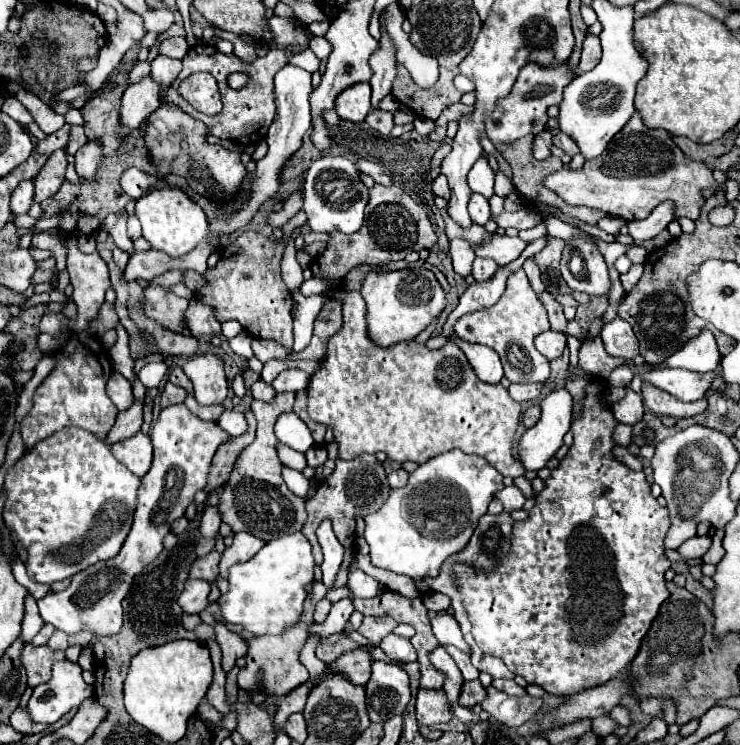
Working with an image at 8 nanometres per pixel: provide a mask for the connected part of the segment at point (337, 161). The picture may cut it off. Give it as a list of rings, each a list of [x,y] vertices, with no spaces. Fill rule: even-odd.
[[[323,156],[315,160],[307,172],[303,186],[303,212],[307,214],[307,224],[315,232],[345,232],[353,234],[363,224],[363,210],[369,200],[369,190],[359,180],[357,166],[345,156]]]

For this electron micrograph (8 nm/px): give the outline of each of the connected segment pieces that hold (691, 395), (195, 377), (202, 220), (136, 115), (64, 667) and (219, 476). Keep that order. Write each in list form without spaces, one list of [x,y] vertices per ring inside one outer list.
[[[721,364],[717,370],[699,374],[683,368],[663,368],[663,370],[653,370],[643,376],[645,382],[655,384],[657,388],[673,394],[675,398],[683,402],[695,402],[705,396],[705,392],[711,388],[713,380],[721,376]]]
[[[215,354],[193,356],[185,366],[185,374],[191,378],[195,390],[195,398],[201,404],[217,404],[227,396],[227,380],[225,380],[225,362]]]
[[[155,188],[141,196],[135,204],[135,216],[143,226],[143,238],[151,242],[155,250],[163,250],[169,256],[183,256],[191,252],[207,236],[207,216],[205,212],[179,188]]]
[[[145,76],[137,82],[133,82],[121,100],[121,126],[123,136],[127,136],[129,130],[139,128],[139,124],[159,108],[159,94],[161,86],[151,76]]]
[[[61,660],[53,664],[51,680],[39,684],[29,700],[29,716],[35,722],[57,722],[71,708],[77,708],[83,700],[91,698],[91,686],[81,676],[77,662]]]
[[[245,412],[245,416],[247,416],[247,422],[249,422],[247,432],[243,436],[233,438],[227,444],[223,444],[223,448],[219,448],[219,452],[213,458],[211,470],[209,470],[207,486],[203,488],[205,492],[211,492],[213,488],[223,486],[229,480],[229,474],[231,474],[231,470],[233,470],[239,454],[255,440],[255,416],[253,416],[253,412]]]

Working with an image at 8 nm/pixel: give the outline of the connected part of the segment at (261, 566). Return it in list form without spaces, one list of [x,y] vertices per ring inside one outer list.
[[[287,534],[267,542],[261,552],[229,568],[229,592],[219,598],[223,620],[229,624],[239,624],[251,634],[279,634],[293,626],[303,610],[303,600],[307,596],[307,586],[313,580],[313,554],[309,540],[301,534]]]

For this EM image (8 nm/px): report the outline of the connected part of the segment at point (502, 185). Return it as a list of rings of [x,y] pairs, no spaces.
[[[499,172],[499,174],[495,176],[495,194],[499,194],[499,196],[509,196],[511,190],[513,190],[511,180],[505,178],[503,172]]]

